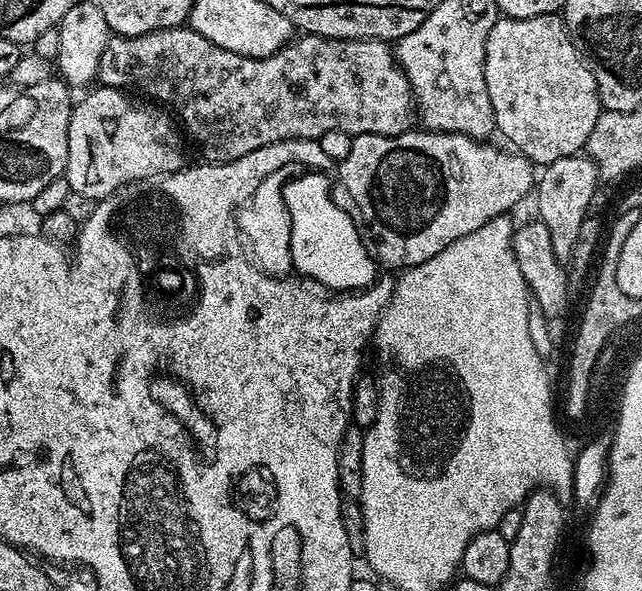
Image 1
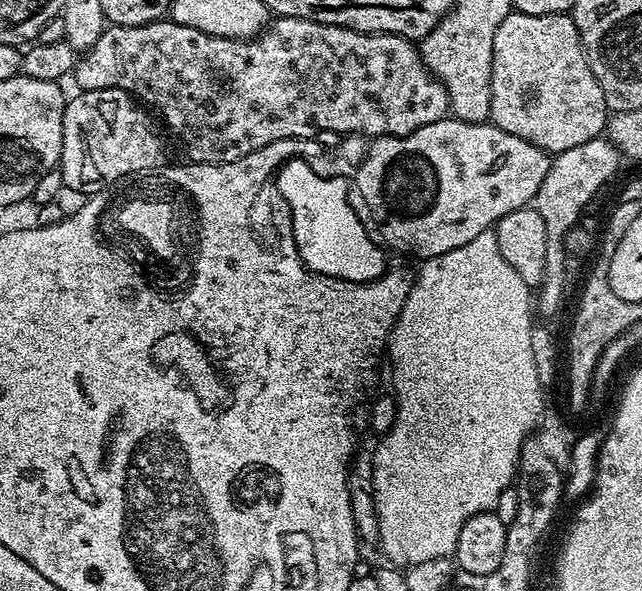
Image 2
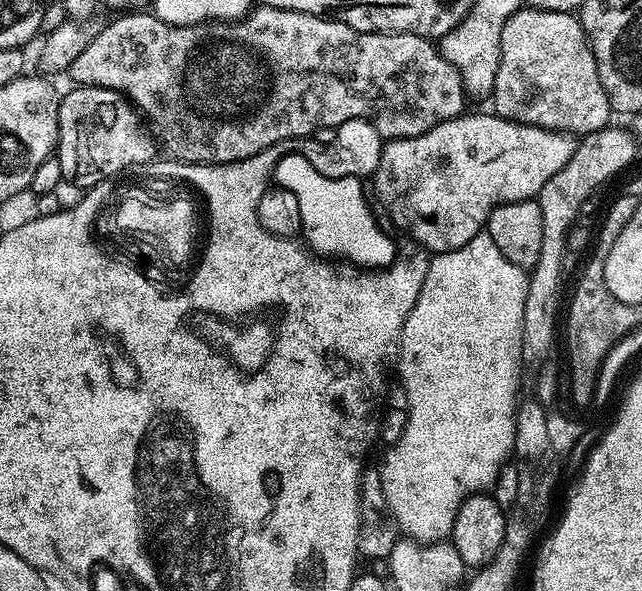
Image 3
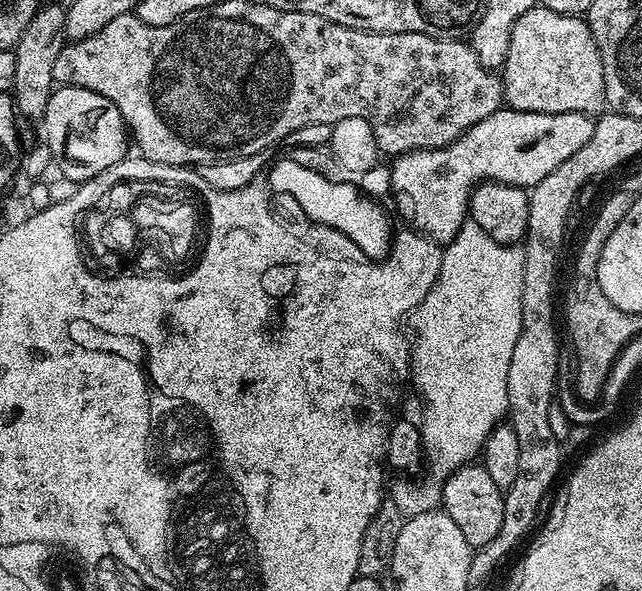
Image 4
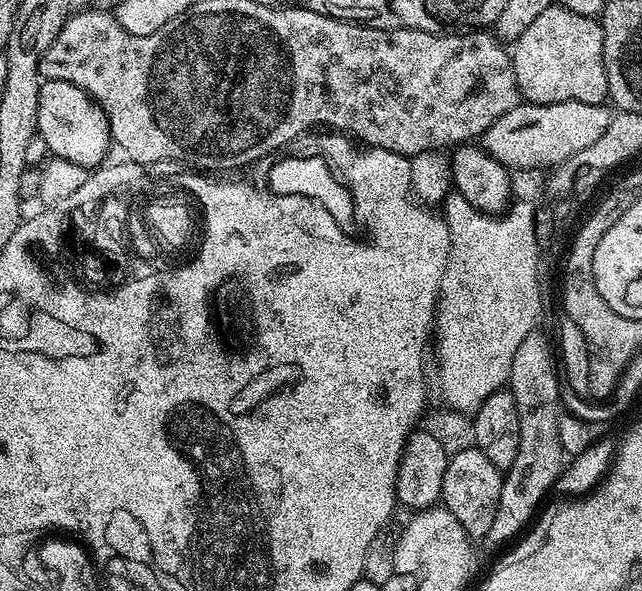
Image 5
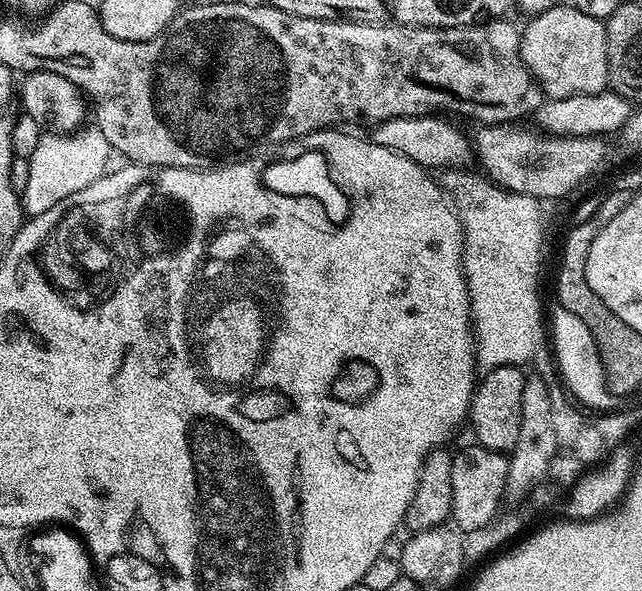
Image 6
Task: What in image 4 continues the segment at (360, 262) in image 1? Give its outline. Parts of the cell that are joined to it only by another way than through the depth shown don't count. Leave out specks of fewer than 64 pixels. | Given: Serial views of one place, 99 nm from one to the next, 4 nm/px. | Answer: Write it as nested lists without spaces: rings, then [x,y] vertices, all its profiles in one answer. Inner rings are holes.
[[[281,158],[268,172],[269,189],[284,193],[285,196],[293,196],[302,206],[302,210],[316,224],[325,224],[342,234],[346,234],[349,245],[356,248],[361,257],[375,262],[384,259],[392,251],[394,239],[394,227],[388,221],[388,216],[379,208],[373,197],[365,194],[359,187],[352,184],[343,184],[343,179],[331,180],[323,176],[323,171],[307,169],[287,158]]]

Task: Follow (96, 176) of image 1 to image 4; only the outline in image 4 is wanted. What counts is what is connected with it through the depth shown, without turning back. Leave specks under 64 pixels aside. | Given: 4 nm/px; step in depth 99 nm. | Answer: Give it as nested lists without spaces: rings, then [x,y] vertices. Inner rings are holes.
[[[57,87],[46,102],[42,123],[43,143],[52,151],[55,167],[60,167],[59,175],[65,180],[92,180],[99,172],[114,167],[123,158],[128,144],[130,148],[130,136],[122,114],[118,114],[118,106],[110,98],[102,98],[102,94],[94,94],[94,90]]]

